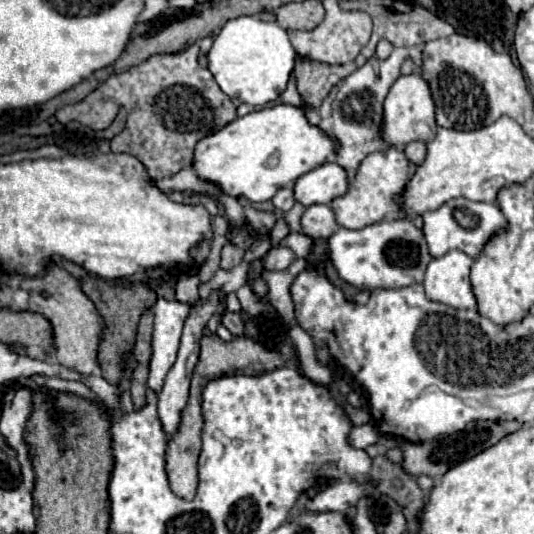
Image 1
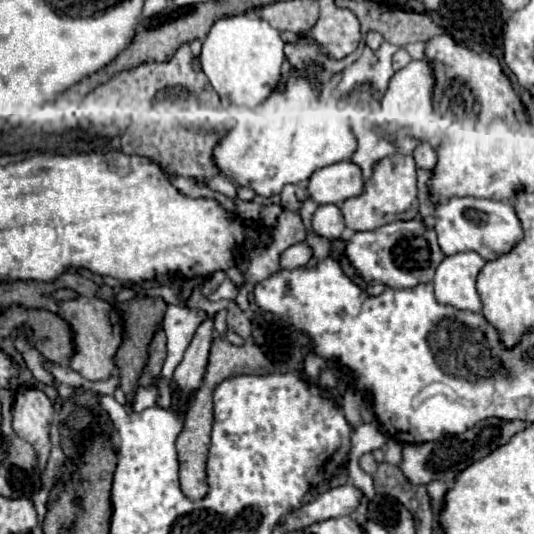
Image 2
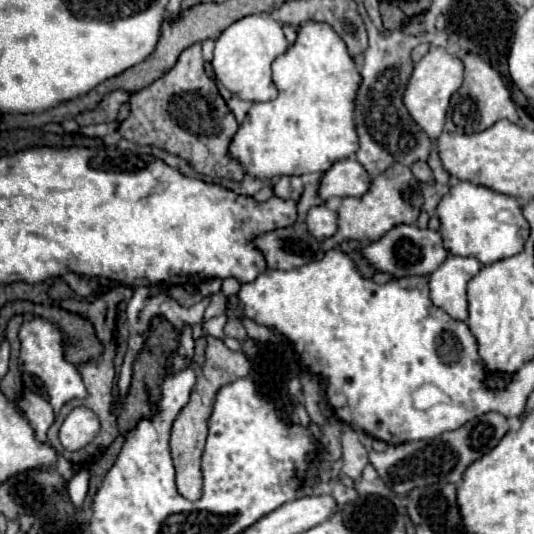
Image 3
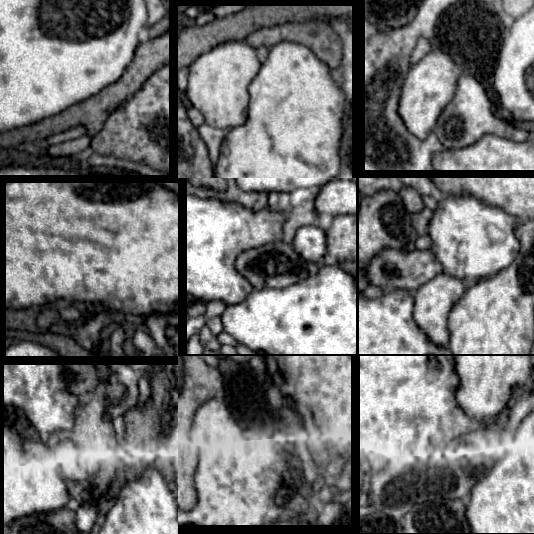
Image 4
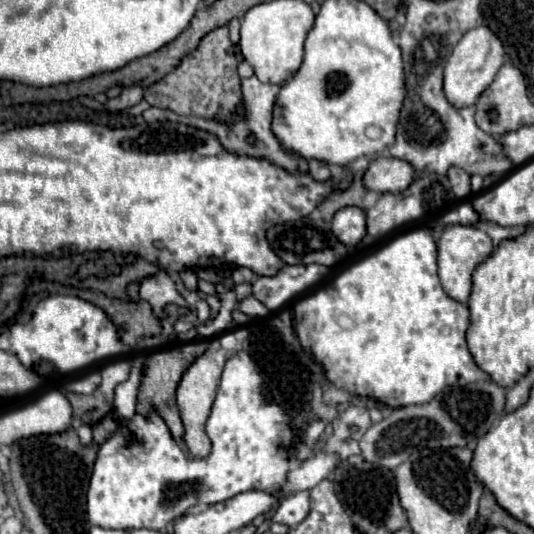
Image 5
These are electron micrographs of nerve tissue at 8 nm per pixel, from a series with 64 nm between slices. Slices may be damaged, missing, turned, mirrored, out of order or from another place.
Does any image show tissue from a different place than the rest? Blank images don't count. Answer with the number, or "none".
none

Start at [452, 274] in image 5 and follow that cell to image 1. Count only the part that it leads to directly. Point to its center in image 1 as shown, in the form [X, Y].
[447, 280]

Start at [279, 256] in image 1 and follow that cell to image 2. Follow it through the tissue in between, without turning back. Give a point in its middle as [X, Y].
[298, 256]

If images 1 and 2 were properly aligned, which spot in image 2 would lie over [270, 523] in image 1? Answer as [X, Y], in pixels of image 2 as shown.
[278, 524]

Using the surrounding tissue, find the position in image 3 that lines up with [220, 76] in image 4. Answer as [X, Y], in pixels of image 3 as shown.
[246, 49]

